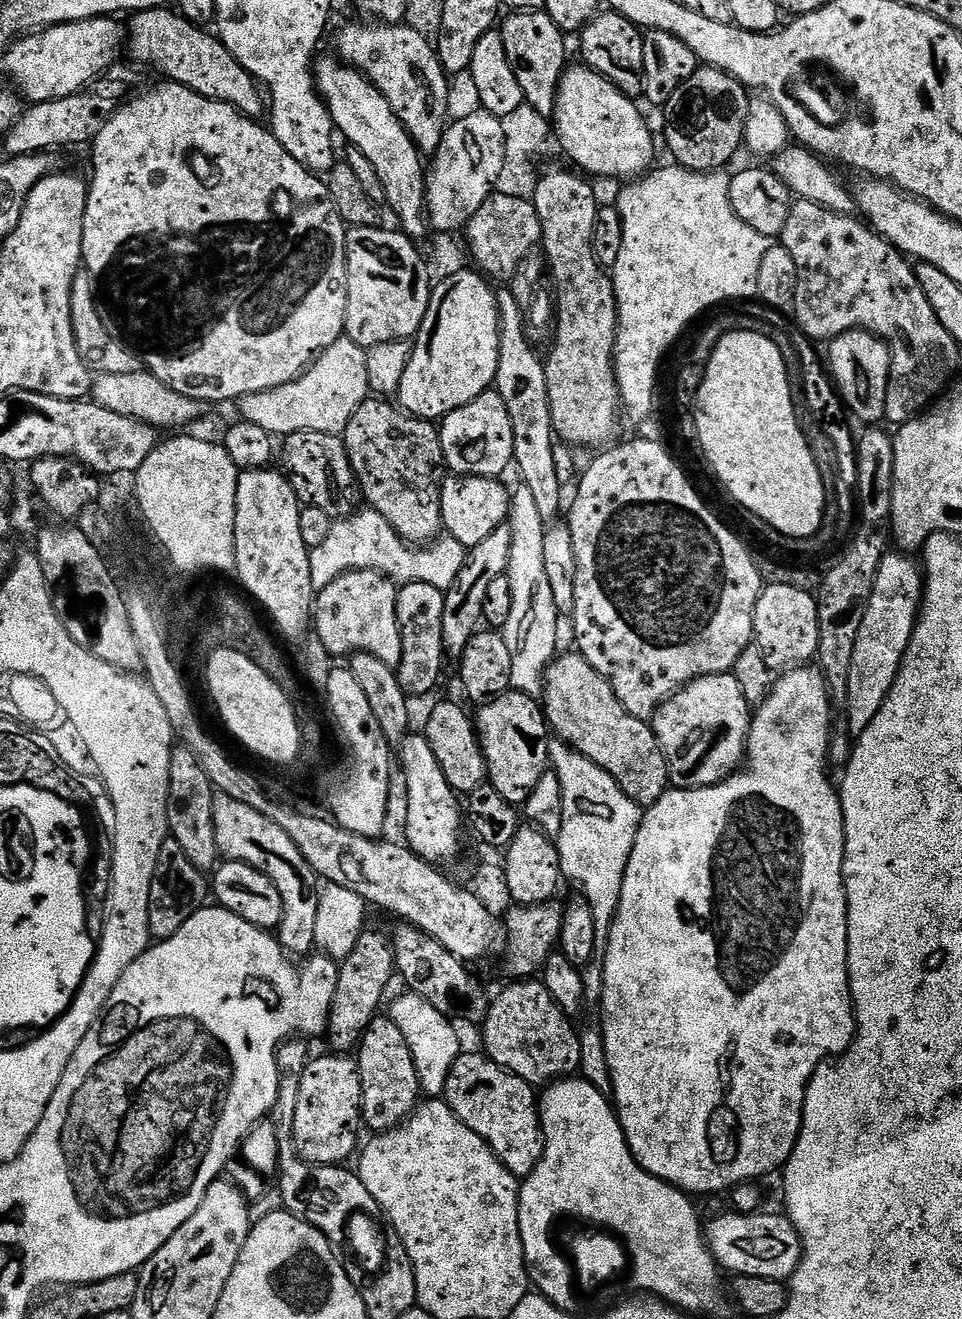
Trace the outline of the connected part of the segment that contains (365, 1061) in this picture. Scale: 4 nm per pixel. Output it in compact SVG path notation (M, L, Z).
M384 1018L371 1024L372 1021L363 1033L364 1041L360 1044L358 1055L360 1084L364 1088L362 1116L367 1127L369 1124L376 1134L384 1134L413 1115L422 1096L422 1076L417 1069L417 1058L394 1021Z

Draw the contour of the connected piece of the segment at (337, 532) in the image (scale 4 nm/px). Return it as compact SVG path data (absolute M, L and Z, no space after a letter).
M357 511L337 523L340 525L329 530L324 545L311 553L312 575L317 585L324 586L352 572L376 572L401 585L429 584L432 588L440 588L436 590L446 590L442 588L448 588L459 581L460 571L466 563L466 549L461 544L447 542L435 546L409 546L405 537L392 527L392 523L382 513L367 511Z

